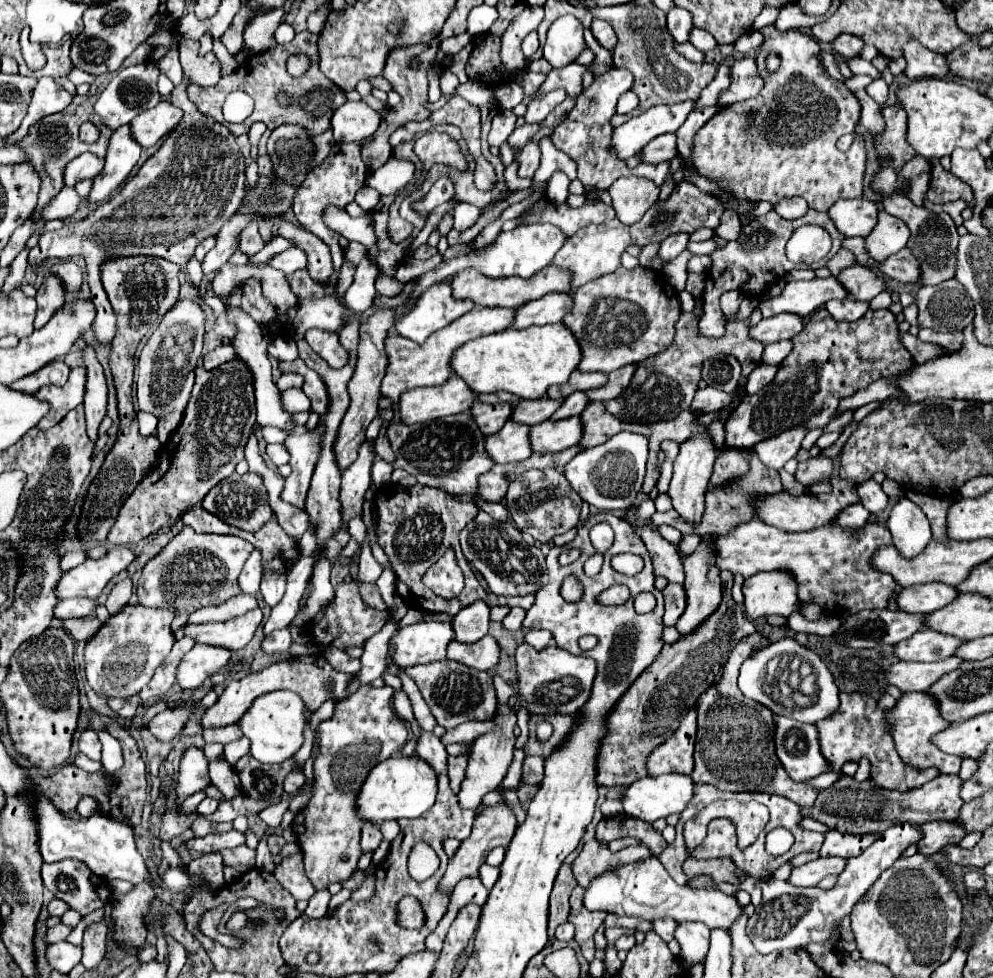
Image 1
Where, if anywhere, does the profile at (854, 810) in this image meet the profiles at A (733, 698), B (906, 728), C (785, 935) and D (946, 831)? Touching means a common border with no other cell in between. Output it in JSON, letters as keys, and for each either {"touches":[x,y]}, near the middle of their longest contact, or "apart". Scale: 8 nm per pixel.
{"A":{"touches":[813,803]},"B":{"touches":[948,774]},"C":{"touches":[896,824]},"D":{"touches":[939,819]}}

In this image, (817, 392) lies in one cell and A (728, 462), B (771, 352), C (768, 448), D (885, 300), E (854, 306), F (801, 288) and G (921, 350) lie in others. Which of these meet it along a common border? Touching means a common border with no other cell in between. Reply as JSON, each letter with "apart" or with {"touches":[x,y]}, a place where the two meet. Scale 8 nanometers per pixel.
{"A":{"touches":[738,449]},"B":{"touches":[788,354]},"C":{"touches":[782,432]},"D":{"touches":[878,308]},"E":{"touches":[844,321]},"F":{"touches":[814,312]},"G":{"touches":[906,348]}}

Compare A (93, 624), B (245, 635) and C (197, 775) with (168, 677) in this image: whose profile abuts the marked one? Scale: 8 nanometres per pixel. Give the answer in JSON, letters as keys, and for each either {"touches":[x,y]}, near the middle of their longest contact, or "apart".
{"A":"apart","B":{"touches":[191,638]},"C":"apart"}

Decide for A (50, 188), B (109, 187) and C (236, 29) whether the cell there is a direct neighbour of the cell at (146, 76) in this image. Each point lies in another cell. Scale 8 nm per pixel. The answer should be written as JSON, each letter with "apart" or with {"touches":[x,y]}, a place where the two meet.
{"A":{"touches":[100,117]},"B":{"touches":[121,125]},"C":"apart"}

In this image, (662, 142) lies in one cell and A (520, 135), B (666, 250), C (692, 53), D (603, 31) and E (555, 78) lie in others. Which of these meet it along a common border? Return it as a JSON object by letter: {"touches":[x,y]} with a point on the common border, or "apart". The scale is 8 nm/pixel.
{"A":"apart","B":"apart","C":"apart","D":"apart","E":"apart"}

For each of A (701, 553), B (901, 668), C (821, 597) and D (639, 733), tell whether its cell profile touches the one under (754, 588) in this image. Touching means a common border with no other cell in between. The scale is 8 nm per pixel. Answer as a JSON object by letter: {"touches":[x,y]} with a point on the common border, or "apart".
{"A":"apart","B":"apart","C":{"touches":[783,572]},"D":{"touches":[746,614]}}

